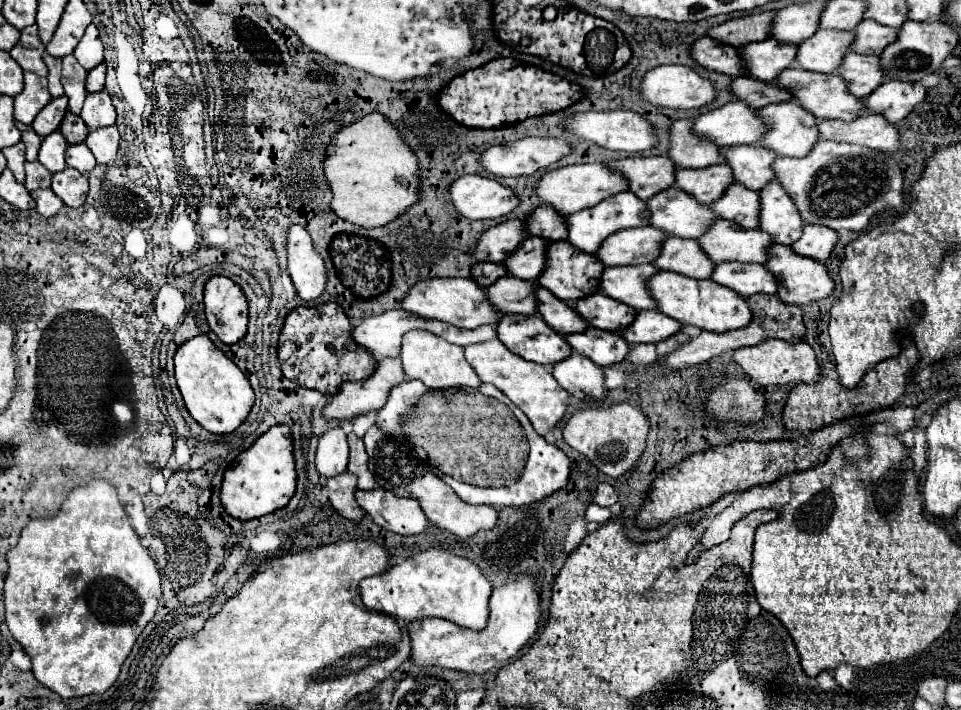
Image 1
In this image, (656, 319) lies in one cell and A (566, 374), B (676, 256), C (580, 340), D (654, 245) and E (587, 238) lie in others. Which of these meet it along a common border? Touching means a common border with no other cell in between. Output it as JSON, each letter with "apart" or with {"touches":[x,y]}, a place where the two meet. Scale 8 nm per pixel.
{"A":"apart","B":"apart","C":{"touches":[624,339]},"D":"apart","E":"apart"}

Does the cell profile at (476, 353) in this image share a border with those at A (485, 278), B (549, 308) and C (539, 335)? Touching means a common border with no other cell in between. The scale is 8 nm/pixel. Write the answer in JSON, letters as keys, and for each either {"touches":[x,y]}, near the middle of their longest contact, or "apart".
{"A":"apart","B":"apart","C":{"touches":[519,355]}}

